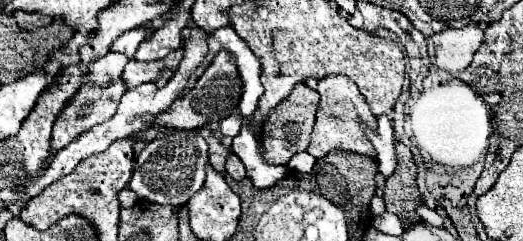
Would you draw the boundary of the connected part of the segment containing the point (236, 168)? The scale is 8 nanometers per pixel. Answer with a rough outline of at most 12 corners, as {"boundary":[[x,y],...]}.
{"boundary":[[234,154],[228,156],[226,172],[236,182],[246,178],[246,168]]}

